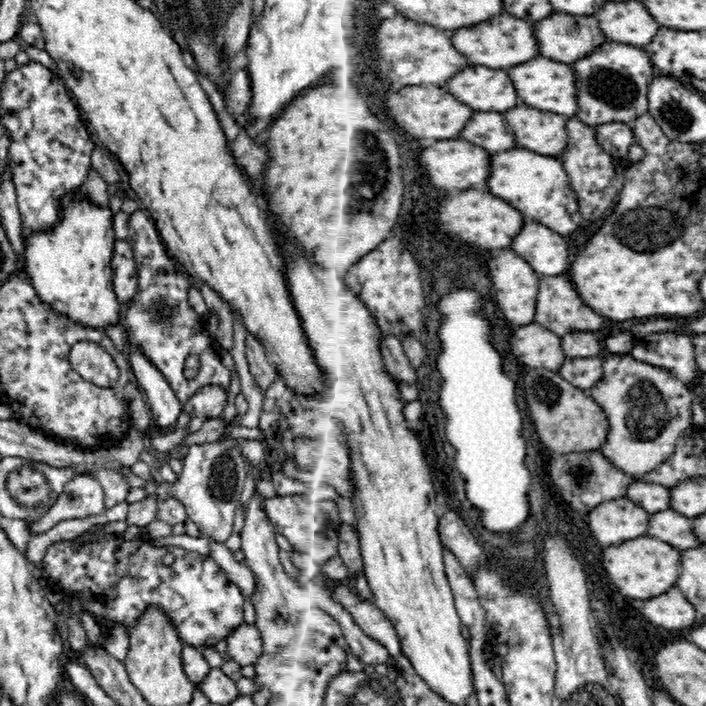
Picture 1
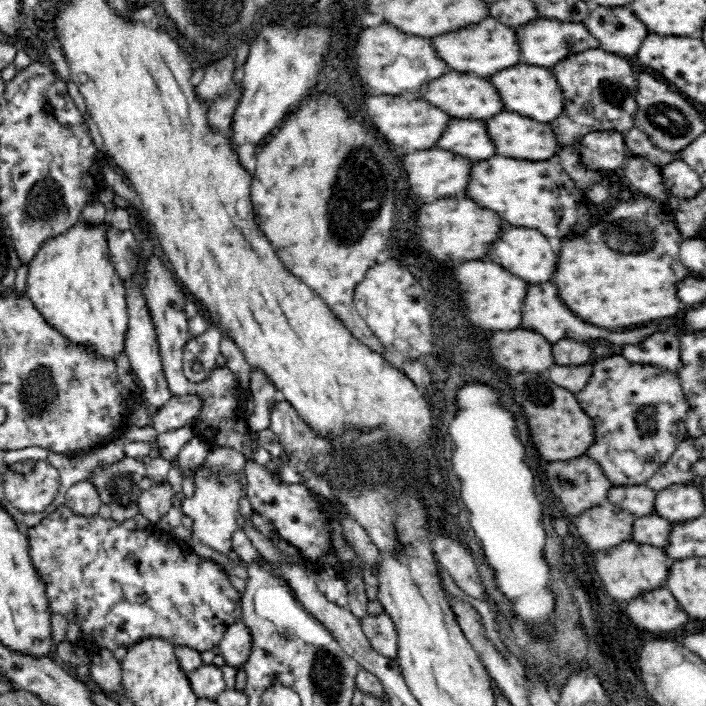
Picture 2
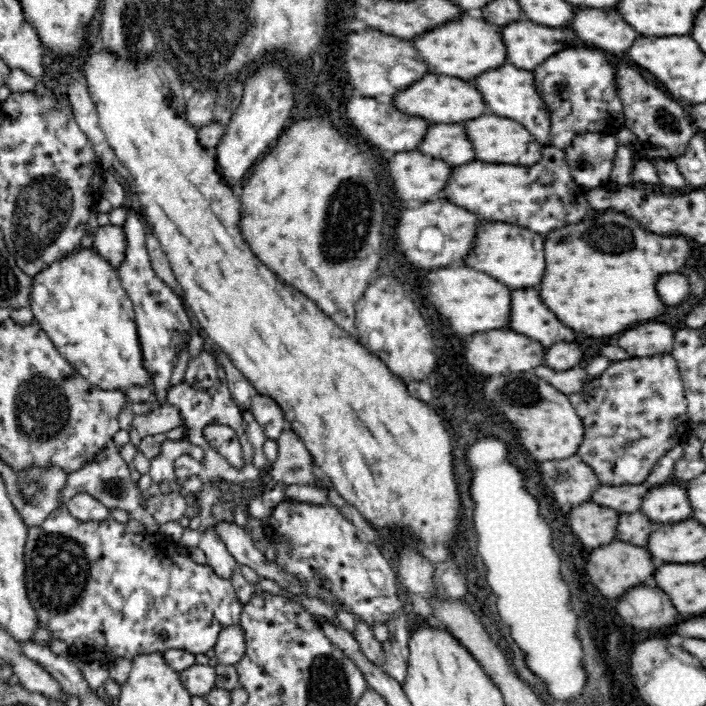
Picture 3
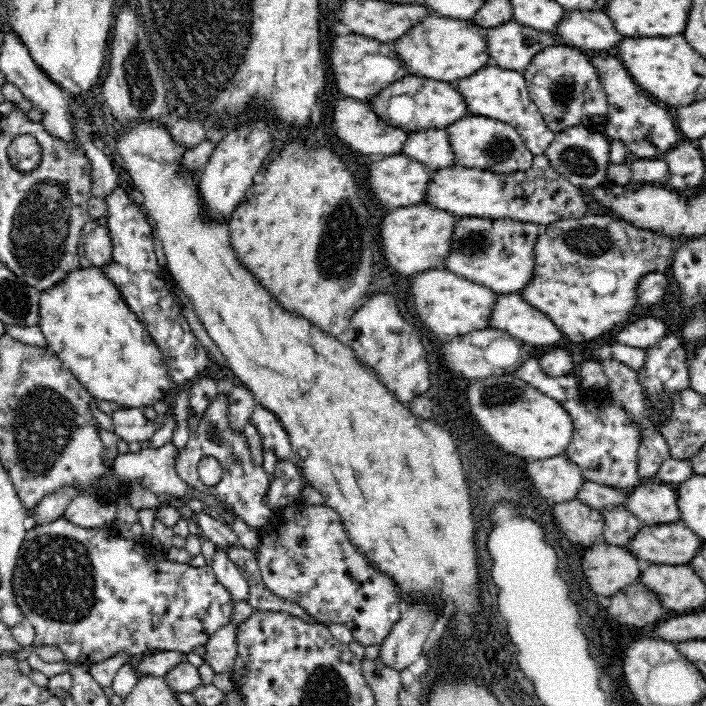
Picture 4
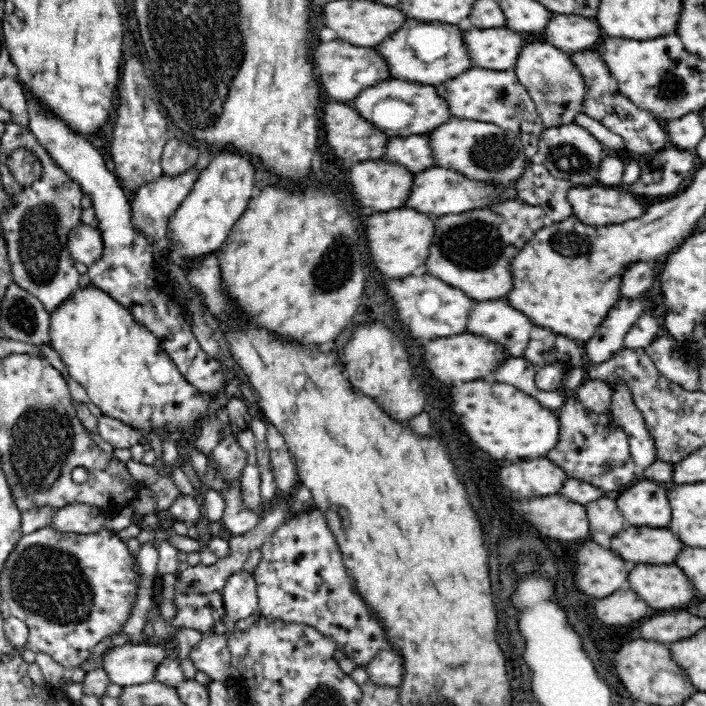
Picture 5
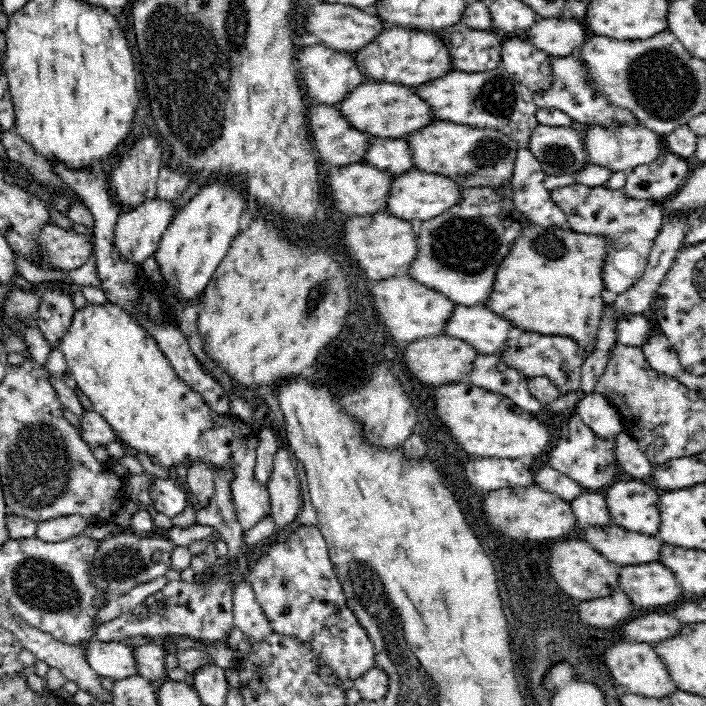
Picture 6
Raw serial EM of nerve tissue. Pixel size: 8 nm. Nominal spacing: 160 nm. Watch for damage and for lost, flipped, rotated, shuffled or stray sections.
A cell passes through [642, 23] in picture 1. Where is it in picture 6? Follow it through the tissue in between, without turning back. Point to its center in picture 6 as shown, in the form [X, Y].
[557, 38]

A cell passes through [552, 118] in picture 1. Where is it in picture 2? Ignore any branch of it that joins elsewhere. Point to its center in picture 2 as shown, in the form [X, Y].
[516, 137]

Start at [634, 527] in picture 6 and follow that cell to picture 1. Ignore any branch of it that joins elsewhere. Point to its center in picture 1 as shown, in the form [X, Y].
[692, 497]

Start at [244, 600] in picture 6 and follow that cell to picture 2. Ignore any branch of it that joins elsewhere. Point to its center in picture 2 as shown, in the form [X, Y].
[214, 508]

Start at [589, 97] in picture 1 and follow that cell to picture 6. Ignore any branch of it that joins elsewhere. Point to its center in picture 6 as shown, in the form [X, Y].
[530, 65]

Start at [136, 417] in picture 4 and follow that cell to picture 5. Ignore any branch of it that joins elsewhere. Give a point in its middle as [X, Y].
[117, 433]

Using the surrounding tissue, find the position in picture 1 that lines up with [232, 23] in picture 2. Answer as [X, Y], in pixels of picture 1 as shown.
[232, 28]

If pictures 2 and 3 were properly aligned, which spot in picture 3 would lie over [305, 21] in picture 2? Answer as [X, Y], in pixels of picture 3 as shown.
[305, 21]

